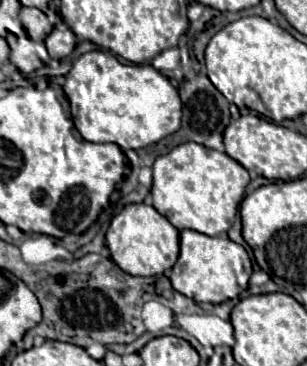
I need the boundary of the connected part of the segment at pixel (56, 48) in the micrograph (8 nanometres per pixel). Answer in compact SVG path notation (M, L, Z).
M60 22L54 26L52 33L48 35L48 39L44 43L46 43L46 49L52 59L62 59L74 51L76 35L64 22Z

